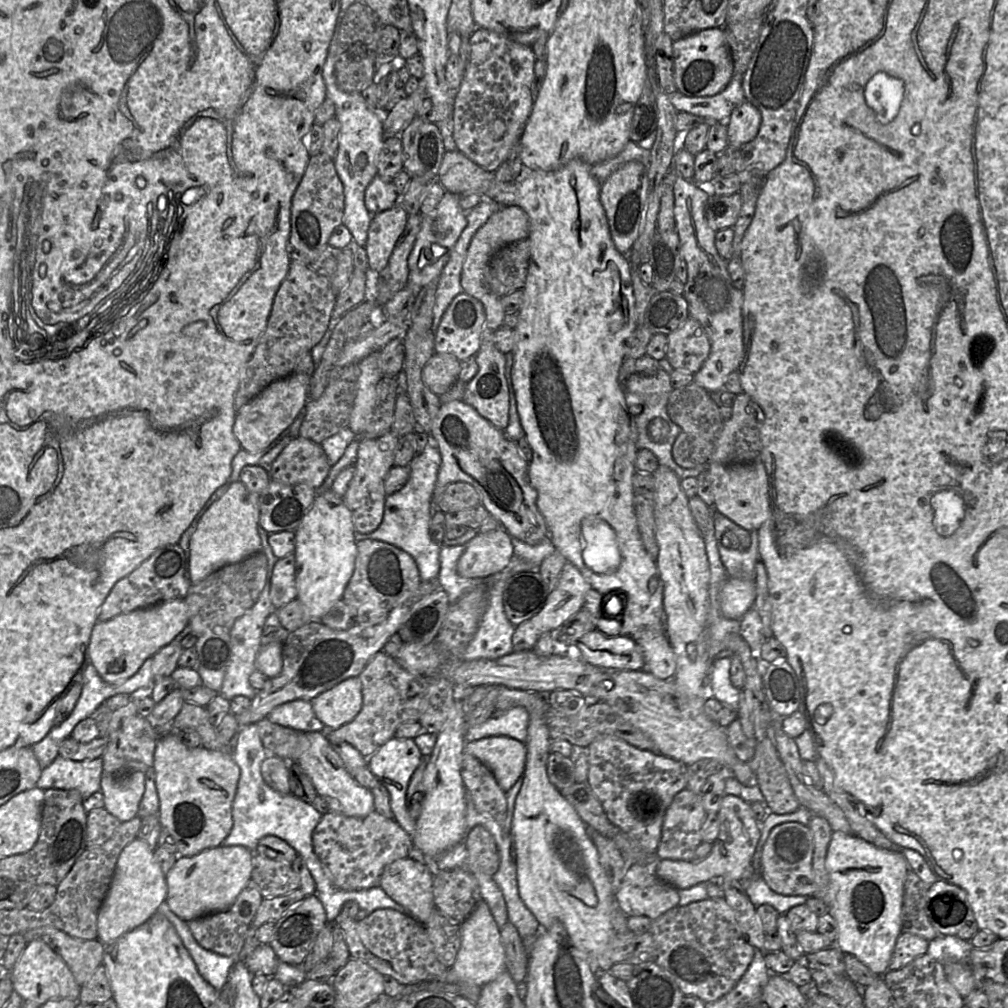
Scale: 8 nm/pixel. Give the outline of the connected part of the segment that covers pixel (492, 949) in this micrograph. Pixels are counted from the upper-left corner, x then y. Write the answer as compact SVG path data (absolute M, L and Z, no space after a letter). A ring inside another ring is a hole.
M481 896L474 910L460 924L460 938L461 947L456 962L449 971L449 974L453 974L458 981L471 983L482 988L506 971L501 929L497 926L487 903L481 899Z

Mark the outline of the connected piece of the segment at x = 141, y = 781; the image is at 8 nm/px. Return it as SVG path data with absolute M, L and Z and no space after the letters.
M103 771L101 790L104 808L121 822L137 816L145 791L145 773L136 771L123 776L113 776Z

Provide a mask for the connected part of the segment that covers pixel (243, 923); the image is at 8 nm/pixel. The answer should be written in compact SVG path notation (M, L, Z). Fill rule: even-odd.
M251 879L228 910L191 920L187 922L188 927L197 943L204 949L223 956L238 955L262 900L258 885Z

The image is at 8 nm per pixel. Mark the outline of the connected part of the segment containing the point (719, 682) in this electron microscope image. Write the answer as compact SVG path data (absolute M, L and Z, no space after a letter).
M731 658L715 659L710 672L710 695L732 710L738 711L740 689L730 680Z

